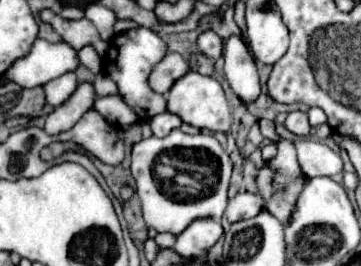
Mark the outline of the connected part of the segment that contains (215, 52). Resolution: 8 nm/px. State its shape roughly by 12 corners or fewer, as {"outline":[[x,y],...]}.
{"outline":[[212,29],[198,35],[198,49],[210,59],[222,55],[222,39]]}

